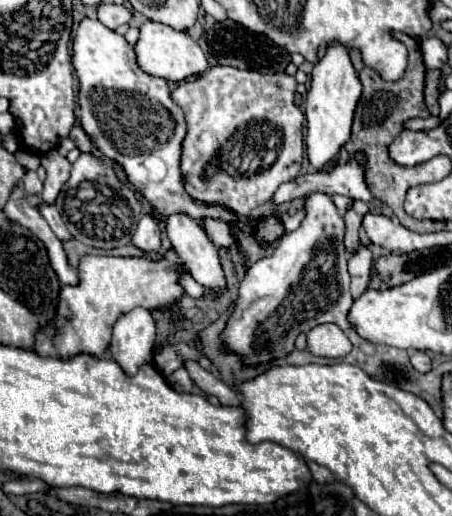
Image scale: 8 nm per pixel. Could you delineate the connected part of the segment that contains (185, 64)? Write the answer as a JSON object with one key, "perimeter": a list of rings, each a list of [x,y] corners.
{"perimeter":[[[145,21],[139,27],[139,41],[135,45],[135,57],[137,57],[137,65],[145,73],[149,73],[153,77],[161,77],[165,81],[173,81],[173,83],[179,83],[179,81],[193,77],[193,75],[201,75],[209,67],[205,53],[189,37],[189,33],[185,33],[185,31],[179,33],[167,25],[153,23],[153,21]]]}

